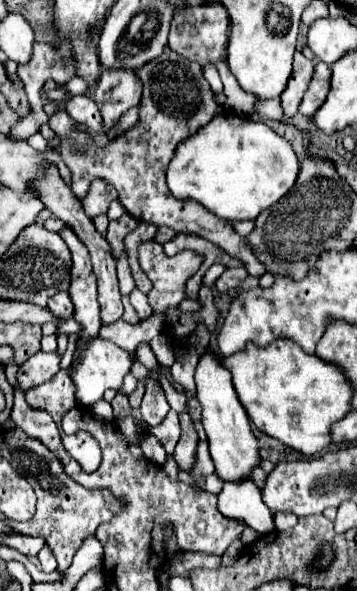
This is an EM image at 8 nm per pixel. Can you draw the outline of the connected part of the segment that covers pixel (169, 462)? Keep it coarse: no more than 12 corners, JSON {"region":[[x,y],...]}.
{"region":[[168,454],[162,464],[164,474],[170,482],[178,482],[178,464]]}

